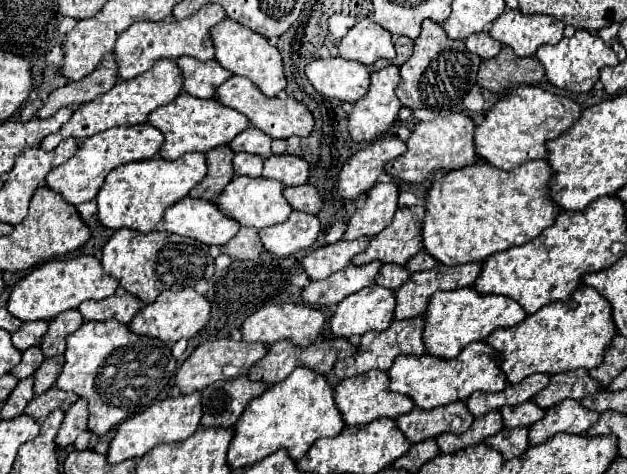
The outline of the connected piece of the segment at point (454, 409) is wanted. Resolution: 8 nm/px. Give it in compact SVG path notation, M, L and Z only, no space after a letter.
M463 401L441 405L431 411L419 411L413 407L409 413L395 419L397 427L409 439L409 443L419 443L441 433L463 433L471 421L473 417L469 415Z

